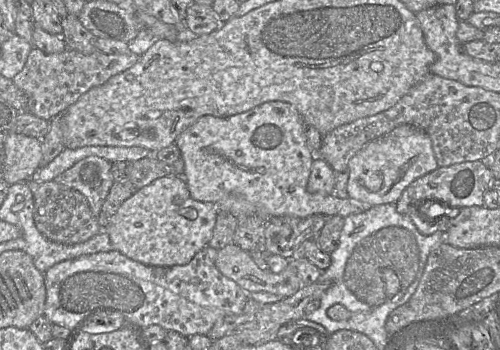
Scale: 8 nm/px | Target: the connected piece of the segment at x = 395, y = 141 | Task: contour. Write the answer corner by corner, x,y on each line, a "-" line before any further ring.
402,125
374,140
348,163
348,198
373,206
396,204
403,191
416,179
436,170
438,164
427,133
411,125

